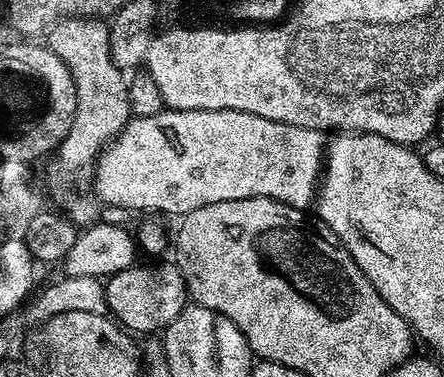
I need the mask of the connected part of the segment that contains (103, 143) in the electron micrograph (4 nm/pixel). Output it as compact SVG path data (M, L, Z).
M61 19L49 28L48 46L60 57L74 78L76 85L76 113L72 117L72 129L68 129L68 137L58 146L57 151L49 156L50 164L46 167L46 187L54 198L53 206L61 214L74 223L78 229L91 227L99 222L97 198L92 197L94 182L94 166L98 164L98 156L121 135L126 124L130 122L130 85L127 76L113 60L110 48L110 28L101 19Z

